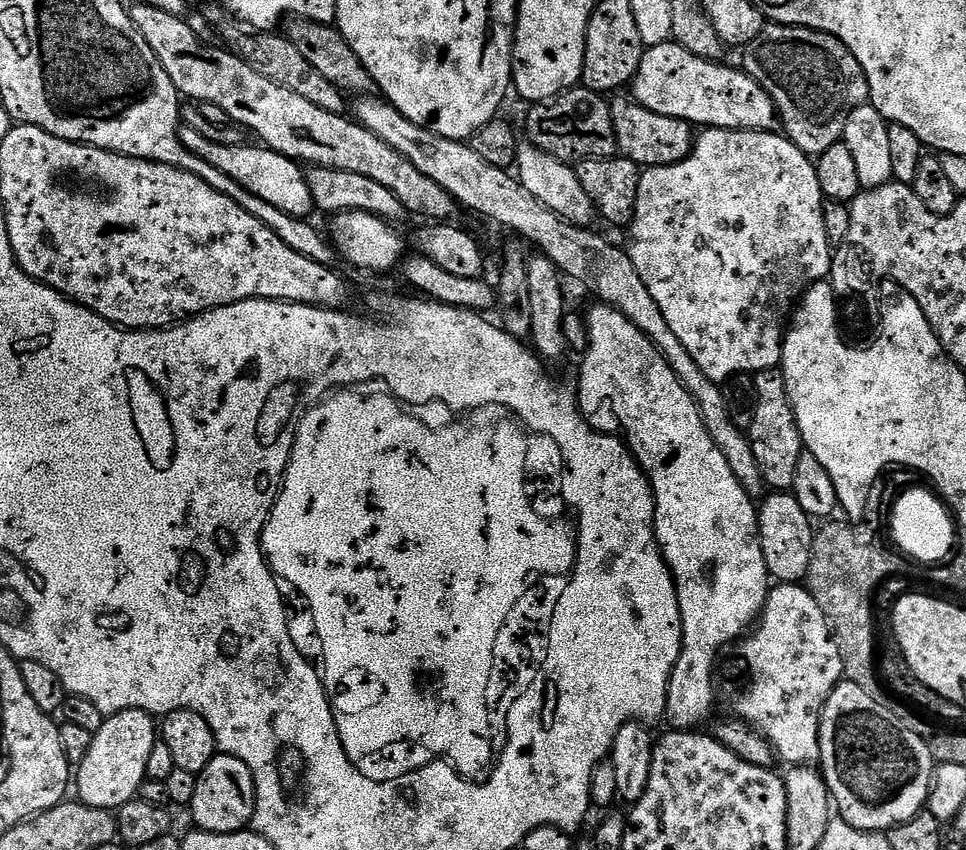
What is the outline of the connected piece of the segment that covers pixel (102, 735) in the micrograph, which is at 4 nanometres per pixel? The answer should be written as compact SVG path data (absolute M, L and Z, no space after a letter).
M140 708L115 712L89 740L92 741L80 760L80 769L74 772L74 788L80 791L79 803L118 810L137 799L141 795L140 787L146 784L150 754L158 743L157 721Z

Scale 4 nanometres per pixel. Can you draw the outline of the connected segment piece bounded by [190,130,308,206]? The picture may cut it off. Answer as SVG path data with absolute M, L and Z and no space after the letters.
M196 130L192 134L190 147L195 156L201 156L203 160L210 162L210 166L222 170L222 174L234 178L234 182L238 182L238 186L242 186L250 194L262 198L262 202L270 202L270 206L280 204L280 196L284 196L284 192L280 192L280 188L304 188L304 185L308 183L305 173L303 171L300 173L301 165L297 161L283 156L280 152L274 152L267 146L259 146L260 148L224 146L207 139L203 131Z

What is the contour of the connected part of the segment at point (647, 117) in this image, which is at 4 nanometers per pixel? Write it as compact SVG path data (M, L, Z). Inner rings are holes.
M612 100L612 122L619 155L644 168L661 168L664 164L679 164L688 157L694 143L694 128L686 120L675 120L658 114L641 104Z

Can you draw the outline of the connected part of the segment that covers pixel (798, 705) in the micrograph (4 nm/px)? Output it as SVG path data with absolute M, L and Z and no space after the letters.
M780 582L769 591L759 624L760 629L749 640L737 639L722 656L722 664L724 660L724 668L728 672L742 675L743 664L748 664L752 671L748 676L748 689L732 700L731 715L749 726L755 726L774 749L775 755L785 760L785 765L815 765L820 758L820 711L824 709L828 695L845 679L840 647L816 599L809 594L807 587L796 582Z

